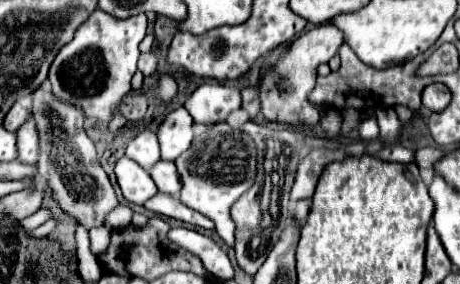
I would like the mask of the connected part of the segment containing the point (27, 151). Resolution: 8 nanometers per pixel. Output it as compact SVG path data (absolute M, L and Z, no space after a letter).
M33 119L25 121L21 129L17 131L17 159L25 165L35 165L37 163L37 129Z

